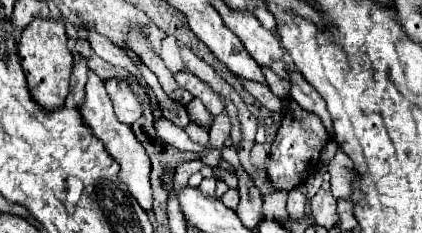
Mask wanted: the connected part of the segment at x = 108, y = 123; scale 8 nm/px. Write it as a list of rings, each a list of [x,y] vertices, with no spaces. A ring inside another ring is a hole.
[[[92,70],[88,72],[88,82],[84,86],[84,102],[80,106],[80,114],[82,118],[86,120],[86,124],[90,126],[92,134],[102,140],[106,152],[120,164],[120,172],[118,172],[118,178],[120,182],[124,182],[130,190],[130,194],[138,200],[138,204],[148,210],[152,208],[152,192],[150,192],[150,158],[144,150],[144,146],[136,140],[134,132],[130,126],[122,124],[114,110],[112,110],[112,100],[104,88],[104,82],[100,76],[96,76]]]

